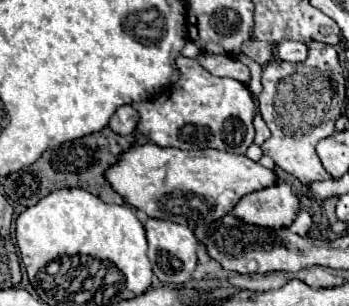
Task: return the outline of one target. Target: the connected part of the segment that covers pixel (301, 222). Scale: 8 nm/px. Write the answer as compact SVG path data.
M301 211L289 229L291 229L293 233L297 233L297 235L305 237L305 235L307 235L307 231L309 231L309 227L311 227L311 215L309 215L307 211Z

